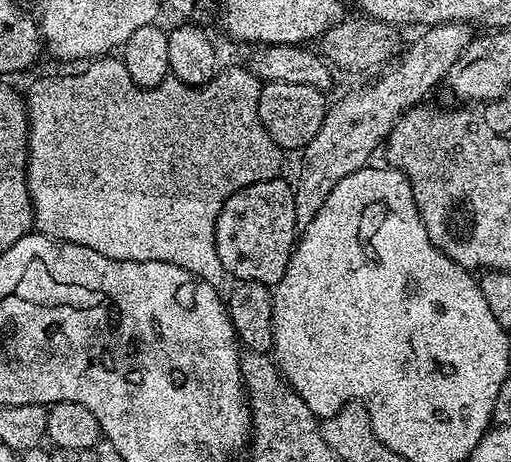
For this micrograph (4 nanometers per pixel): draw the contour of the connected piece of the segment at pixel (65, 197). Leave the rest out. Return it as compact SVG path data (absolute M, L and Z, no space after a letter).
M103 55L97 59L91 60L90 65L87 69L82 69L79 73L66 73L63 77L46 77L43 81L38 81L30 89L30 97L28 93L28 120L30 122L30 135L28 138L28 160L26 162L26 182L30 188L30 202L34 208L34 229L37 232L42 233L45 237L50 237L54 241L67 241L68 243L76 243L77 245L83 245L84 247L92 247L92 251L100 251L100 255L108 255L108 259L120 259L121 261L159 261L160 263L172 263L176 267L180 267L184 271L188 271L193 277L198 278L198 280L208 283L208 287L212 287L218 294L224 299L229 298L230 293L234 290L236 281L235 278L231 277L227 273L226 268L220 263L218 258L218 252L214 246L214 224L216 219L220 215L220 211L224 207L224 203L232 196L236 191L240 191L244 187L248 187L252 183L264 183L265 181L270 181L276 176L279 176L283 171L282 162L284 161L283 150L278 150L274 153L274 150L279 148L278 144L272 139L272 135L268 135L268 131L262 133L264 129L264 123L258 125L260 121L260 111L254 113L254 97L260 99L260 91L262 90L262 85L254 89L254 82L258 78L250 81L250 78L254 75L253 73L246 77L246 74L250 71L249 68L242 67L239 73L231 73L228 67L223 68L222 71L226 77L222 77L219 73L214 76L211 85L210 82L207 83L210 89L206 87L206 93L190 93L193 88L189 85L187 89L182 89L184 82L180 82L178 85L165 85L162 81L159 87L155 87L158 93L150 93L147 89L143 89L140 93L134 93L134 89L130 89L130 82L126 81L126 74L128 71L125 69L125 63L121 60L119 65L114 65L114 62L118 59L114 55Z

